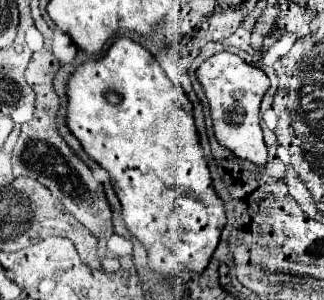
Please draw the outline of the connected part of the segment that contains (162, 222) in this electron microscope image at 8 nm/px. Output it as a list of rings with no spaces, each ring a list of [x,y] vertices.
[[[120,37],[116,39],[110,49],[106,51],[104,57],[100,59],[90,59],[82,65],[78,65],[68,81],[66,81],[66,95],[68,95],[68,107],[66,107],[66,125],[68,129],[74,133],[74,137],[82,143],[84,151],[88,153],[90,159],[94,159],[100,167],[104,167],[110,173],[110,181],[114,187],[114,193],[120,199],[122,205],[122,219],[128,227],[128,231],[146,247],[148,251],[148,265],[150,269],[162,273],[162,275],[176,275],[182,271],[204,271],[216,245],[220,239],[220,233],[226,225],[226,213],[224,213],[224,205],[218,199],[214,187],[212,187],[212,179],[210,179],[210,171],[206,167],[206,161],[202,157],[202,147],[198,143],[198,133],[196,133],[196,125],[194,125],[194,117],[192,117],[192,105],[186,97],[186,93],[182,89],[176,89],[174,83],[170,83],[170,79],[164,75],[164,71],[160,69],[160,65],[156,63],[156,59],[152,57],[152,53],[148,49],[144,49],[140,43],[128,39],[128,37]]]

